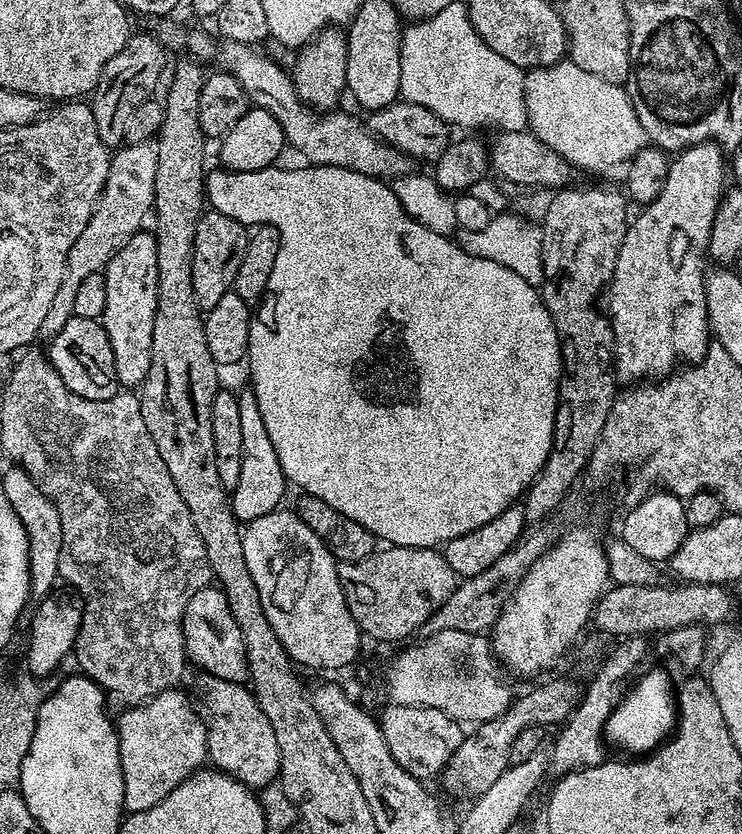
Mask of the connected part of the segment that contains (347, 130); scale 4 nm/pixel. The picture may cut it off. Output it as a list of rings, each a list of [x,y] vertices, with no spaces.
[[[224,40],[221,45],[219,67],[238,78],[242,90],[255,107],[274,114],[274,118],[282,126],[285,141],[291,147],[293,144],[308,159],[305,161],[309,165],[338,166],[354,170],[358,174],[381,178],[405,176],[413,171],[413,161],[405,152],[379,140],[350,113],[340,112],[341,110],[319,112],[309,107],[296,93],[291,75],[287,71],[284,73],[283,66],[275,64],[266,53],[259,52],[259,47],[233,40]]]

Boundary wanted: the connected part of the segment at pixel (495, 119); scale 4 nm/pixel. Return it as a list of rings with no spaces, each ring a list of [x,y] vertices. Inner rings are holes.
[[[453,2],[430,18],[409,23],[400,37],[400,61],[402,78],[399,99],[426,106],[426,110],[438,114],[445,124],[457,124],[460,128],[476,128],[480,124],[486,124],[491,130],[502,132],[522,132],[528,128],[524,97],[525,75],[521,68],[514,66],[514,62],[506,62],[502,54],[497,54],[495,50],[490,50],[490,46],[486,46],[470,22],[467,3]]]

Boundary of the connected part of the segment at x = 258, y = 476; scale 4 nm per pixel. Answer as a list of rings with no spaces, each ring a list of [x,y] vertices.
[[[244,390],[244,393],[241,391],[237,395],[236,401],[242,429],[242,471],[238,477],[238,486],[230,489],[230,499],[237,520],[247,522],[275,512],[283,505],[280,503],[284,500],[286,481],[282,466],[278,462],[278,453],[270,442],[270,434],[266,434],[262,410],[258,410],[258,398],[254,398],[251,390]]]

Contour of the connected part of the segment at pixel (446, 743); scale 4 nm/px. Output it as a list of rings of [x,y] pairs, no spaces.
[[[389,703],[388,709],[378,716],[380,730],[390,746],[390,754],[394,754],[394,762],[402,766],[412,777],[421,782],[428,782],[431,776],[445,771],[450,758],[458,750],[464,740],[465,729],[457,721],[452,720],[442,710],[433,708],[415,708]]]

